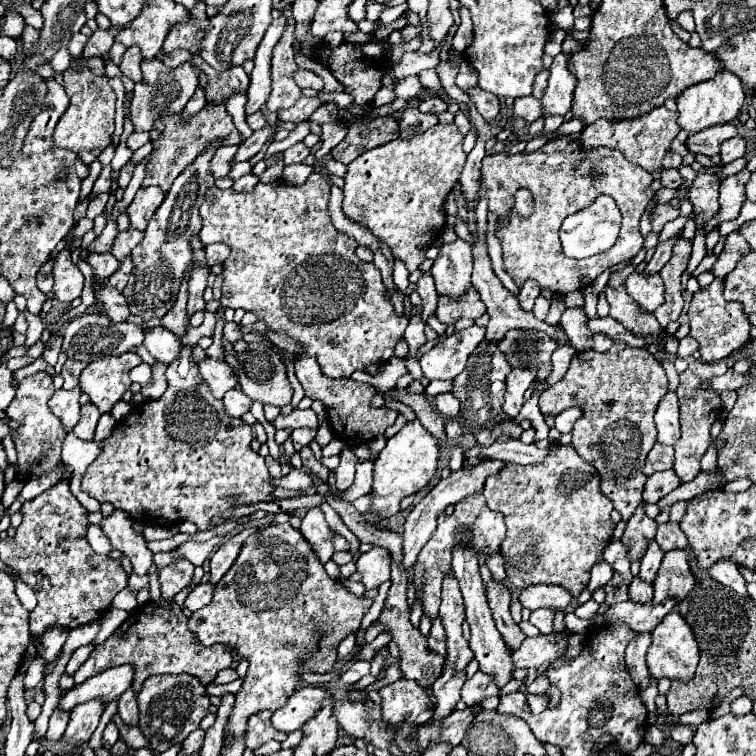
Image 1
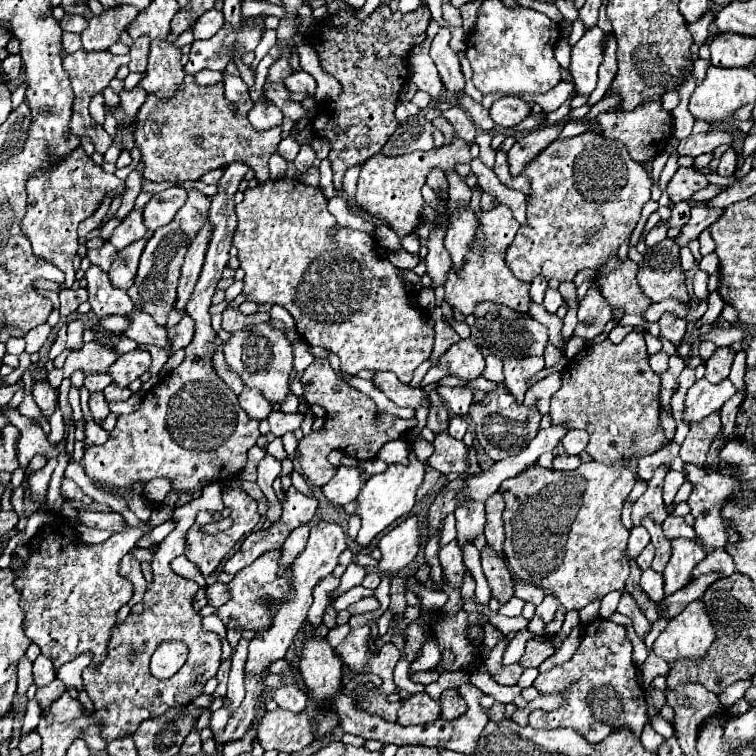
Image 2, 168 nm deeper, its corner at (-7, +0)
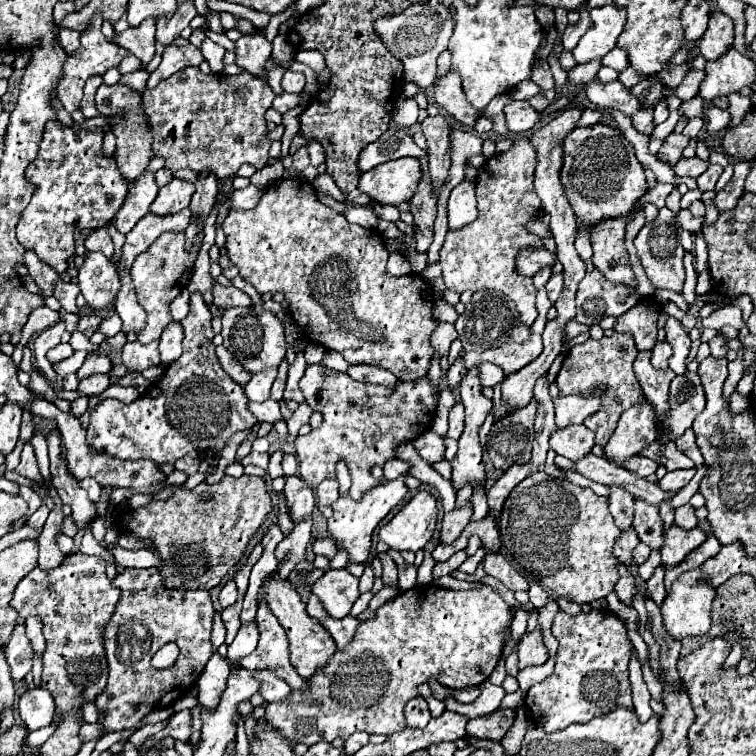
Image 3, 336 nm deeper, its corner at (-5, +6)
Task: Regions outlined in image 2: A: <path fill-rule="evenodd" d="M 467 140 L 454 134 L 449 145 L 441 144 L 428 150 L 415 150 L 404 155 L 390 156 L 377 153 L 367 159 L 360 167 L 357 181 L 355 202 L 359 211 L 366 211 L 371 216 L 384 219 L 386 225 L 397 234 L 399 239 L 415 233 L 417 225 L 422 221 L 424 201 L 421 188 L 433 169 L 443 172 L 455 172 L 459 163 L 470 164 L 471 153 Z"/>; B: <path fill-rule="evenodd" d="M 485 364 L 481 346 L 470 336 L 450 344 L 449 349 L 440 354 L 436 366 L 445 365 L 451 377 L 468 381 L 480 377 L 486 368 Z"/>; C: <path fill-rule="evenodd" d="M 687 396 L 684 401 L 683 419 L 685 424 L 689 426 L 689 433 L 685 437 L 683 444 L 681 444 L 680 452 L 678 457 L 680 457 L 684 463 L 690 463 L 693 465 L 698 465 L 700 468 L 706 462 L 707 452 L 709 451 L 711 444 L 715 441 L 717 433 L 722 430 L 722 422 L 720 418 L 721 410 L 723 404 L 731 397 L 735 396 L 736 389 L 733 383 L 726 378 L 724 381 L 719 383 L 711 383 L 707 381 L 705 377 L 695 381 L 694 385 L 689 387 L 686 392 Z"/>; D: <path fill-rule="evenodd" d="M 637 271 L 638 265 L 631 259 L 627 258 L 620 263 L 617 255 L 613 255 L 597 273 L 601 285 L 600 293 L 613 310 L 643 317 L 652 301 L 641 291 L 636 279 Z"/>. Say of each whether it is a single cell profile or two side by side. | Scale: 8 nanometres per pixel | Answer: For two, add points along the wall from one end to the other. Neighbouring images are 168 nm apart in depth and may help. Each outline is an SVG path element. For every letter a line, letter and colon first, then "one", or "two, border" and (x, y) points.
A: one
B: one
C: two, border (719, 410), (711, 412), (701, 420), (691, 421), (688, 424)
D: one

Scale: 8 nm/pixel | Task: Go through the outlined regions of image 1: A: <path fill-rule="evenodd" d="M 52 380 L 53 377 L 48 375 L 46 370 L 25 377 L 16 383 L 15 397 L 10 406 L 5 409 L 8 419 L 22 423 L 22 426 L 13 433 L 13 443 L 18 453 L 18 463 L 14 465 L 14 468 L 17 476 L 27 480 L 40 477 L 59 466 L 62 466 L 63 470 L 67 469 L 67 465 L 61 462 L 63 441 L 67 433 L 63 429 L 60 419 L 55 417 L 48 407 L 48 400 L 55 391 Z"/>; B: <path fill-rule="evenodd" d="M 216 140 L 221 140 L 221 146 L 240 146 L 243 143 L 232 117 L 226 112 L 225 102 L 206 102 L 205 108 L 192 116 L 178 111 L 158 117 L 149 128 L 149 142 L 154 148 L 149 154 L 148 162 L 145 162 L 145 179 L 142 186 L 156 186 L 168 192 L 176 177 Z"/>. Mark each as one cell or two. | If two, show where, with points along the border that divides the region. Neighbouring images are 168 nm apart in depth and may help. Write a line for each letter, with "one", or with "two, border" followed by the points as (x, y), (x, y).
A: one
B: one

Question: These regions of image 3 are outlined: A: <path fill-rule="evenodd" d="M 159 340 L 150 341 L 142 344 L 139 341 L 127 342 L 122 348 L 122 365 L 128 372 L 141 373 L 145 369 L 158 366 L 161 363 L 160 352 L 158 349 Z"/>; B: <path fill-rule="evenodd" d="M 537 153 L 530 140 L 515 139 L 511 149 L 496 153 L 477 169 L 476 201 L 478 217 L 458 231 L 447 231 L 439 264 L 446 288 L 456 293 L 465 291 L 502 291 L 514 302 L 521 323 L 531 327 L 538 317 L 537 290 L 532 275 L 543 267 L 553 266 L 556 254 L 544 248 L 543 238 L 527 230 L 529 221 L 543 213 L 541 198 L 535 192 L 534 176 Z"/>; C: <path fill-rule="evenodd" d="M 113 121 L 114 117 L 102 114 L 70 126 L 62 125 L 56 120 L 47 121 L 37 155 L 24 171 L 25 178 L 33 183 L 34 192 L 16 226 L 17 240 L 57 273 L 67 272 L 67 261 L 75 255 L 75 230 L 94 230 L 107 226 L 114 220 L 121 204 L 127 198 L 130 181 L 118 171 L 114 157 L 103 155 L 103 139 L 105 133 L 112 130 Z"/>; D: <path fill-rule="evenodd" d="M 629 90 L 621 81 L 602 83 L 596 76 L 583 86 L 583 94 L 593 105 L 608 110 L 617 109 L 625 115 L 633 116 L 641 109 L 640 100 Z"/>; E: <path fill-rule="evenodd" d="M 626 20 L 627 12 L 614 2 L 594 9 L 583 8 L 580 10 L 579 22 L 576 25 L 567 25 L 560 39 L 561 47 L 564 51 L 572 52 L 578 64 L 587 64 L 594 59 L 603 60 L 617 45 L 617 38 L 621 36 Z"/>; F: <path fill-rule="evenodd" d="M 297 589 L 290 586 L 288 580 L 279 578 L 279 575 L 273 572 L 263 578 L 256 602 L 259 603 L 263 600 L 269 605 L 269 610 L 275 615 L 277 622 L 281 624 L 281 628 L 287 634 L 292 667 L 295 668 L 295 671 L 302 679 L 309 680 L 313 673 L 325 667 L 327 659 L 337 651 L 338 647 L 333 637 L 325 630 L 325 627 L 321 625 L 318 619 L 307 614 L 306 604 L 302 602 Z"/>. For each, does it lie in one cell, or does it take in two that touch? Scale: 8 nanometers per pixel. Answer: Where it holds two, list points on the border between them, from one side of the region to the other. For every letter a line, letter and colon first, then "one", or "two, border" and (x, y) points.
A: one
B: two, border (543, 248), (524, 247), (516, 256), (516, 269), (521, 274), (531, 277)
C: one
D: one
E: two, border (588, 9), (589, 24), (572, 51)
F: one

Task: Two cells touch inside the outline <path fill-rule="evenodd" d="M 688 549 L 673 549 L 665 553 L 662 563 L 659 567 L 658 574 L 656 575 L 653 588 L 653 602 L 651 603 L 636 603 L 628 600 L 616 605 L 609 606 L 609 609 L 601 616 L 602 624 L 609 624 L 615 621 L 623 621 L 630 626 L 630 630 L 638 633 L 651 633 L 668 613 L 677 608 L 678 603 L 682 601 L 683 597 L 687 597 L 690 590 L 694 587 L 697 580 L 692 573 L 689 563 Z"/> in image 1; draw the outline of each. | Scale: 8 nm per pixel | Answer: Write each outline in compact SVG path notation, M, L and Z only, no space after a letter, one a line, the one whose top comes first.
M673 549L665 553L653 582L654 604L661 603L666 597L674 597L680 602L688 596L697 582L688 554L688 549Z
M666 597L661 603L636 603L628 600L616 605L609 606L609 609L601 616L602 624L609 624L615 621L623 621L630 626L630 630L638 633L651 633L668 613L677 608L679 601L674 597Z

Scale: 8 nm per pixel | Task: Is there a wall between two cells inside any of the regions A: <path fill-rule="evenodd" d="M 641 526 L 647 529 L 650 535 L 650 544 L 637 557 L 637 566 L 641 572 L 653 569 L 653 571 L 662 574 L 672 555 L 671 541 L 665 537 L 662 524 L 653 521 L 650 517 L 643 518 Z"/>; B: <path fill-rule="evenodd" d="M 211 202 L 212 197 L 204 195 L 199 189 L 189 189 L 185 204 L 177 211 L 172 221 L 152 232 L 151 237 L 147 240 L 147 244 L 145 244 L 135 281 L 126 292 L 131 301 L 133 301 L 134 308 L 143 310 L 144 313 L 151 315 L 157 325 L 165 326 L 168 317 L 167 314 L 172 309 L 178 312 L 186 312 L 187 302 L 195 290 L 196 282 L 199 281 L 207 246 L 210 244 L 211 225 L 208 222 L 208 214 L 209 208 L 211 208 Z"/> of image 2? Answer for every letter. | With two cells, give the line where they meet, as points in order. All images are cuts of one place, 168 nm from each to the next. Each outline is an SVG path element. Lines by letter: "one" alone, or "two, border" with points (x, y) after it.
A: two, border (650, 544), (655, 549), (649, 565), (650, 568)
B: two, border (208, 222), (191, 239), (187, 247), (180, 266), (180, 275), (175, 289), (174, 308)

